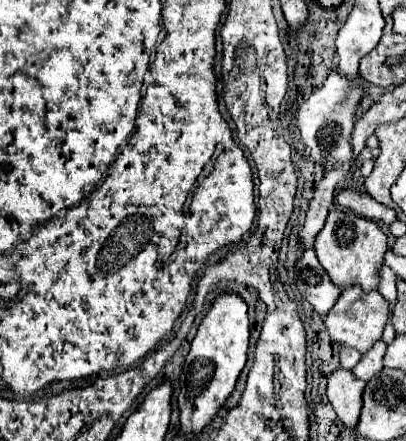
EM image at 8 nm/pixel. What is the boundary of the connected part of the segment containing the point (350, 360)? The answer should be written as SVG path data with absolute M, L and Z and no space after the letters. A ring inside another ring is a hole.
M341 348L341 366L343 368L347 368L347 370L351 370L357 362L359 362L359 358L361 358L361 354L357 352L357 350L353 350L353 348Z

